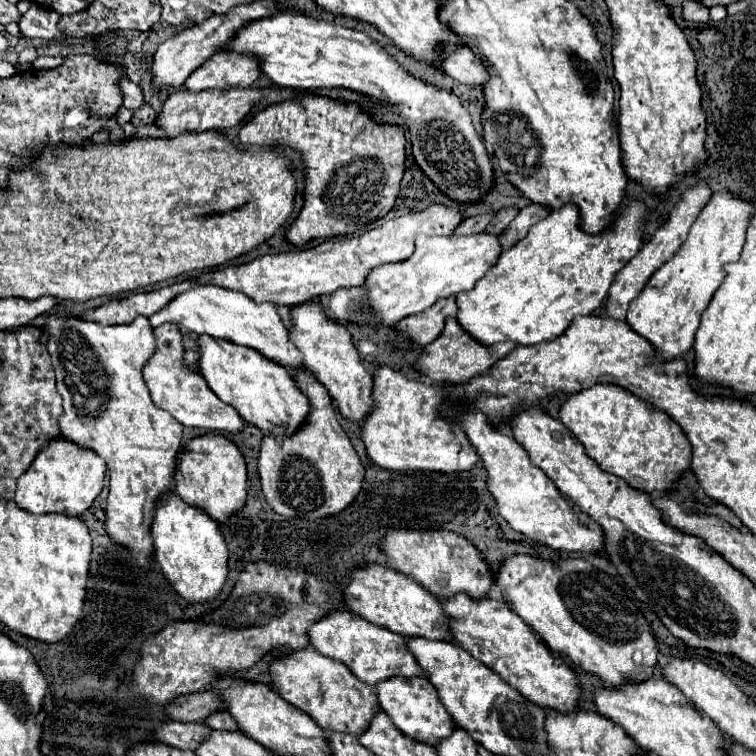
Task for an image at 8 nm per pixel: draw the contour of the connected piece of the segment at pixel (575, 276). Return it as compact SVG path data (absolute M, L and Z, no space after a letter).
M630 201L628 205L620 207L612 221L612 227L598 235L588 235L580 229L576 205L564 205L552 211L544 221L536 223L528 231L528 235L518 241L518 245L504 251L490 273L486 273L470 291L456 295L456 319L460 327L472 339L476 337L476 341L486 347L500 341L512 341L516 345L536 345L560 337L576 315L590 315L602 305L614 281L614 275L638 253L642 245L644 223L646 207L640 201Z

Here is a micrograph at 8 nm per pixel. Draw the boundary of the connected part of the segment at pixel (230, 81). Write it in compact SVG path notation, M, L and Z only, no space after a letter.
M220 51L212 55L204 65L200 65L188 79L188 91L204 91L212 87L228 89L228 87L250 87L260 77L260 61L252 57L252 53L236 53L236 51Z

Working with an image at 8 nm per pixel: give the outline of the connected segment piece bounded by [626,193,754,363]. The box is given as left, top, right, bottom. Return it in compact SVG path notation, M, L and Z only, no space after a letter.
M716 193L698 215L680 251L650 277L642 293L632 301L626 321L638 335L652 343L652 363L672 361L694 345L700 315L726 277L724 265L740 259L744 233L752 215L754 205L750 201L732 197L732 193Z

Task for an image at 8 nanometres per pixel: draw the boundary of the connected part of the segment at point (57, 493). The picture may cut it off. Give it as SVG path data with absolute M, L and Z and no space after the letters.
M62 437L52 441L44 453L32 461L30 469L18 479L16 489L16 505L28 513L64 513L70 517L80 517L86 509L92 507L94 499L100 495L104 487L106 465L104 459L92 453L90 449L74 447L70 441Z

